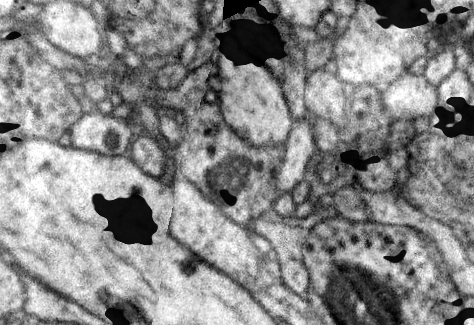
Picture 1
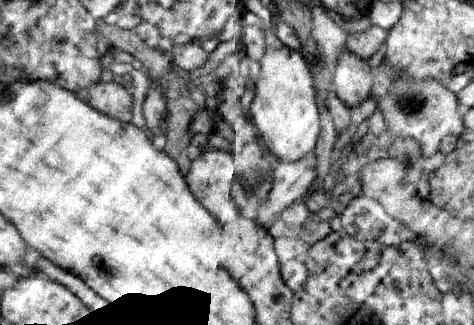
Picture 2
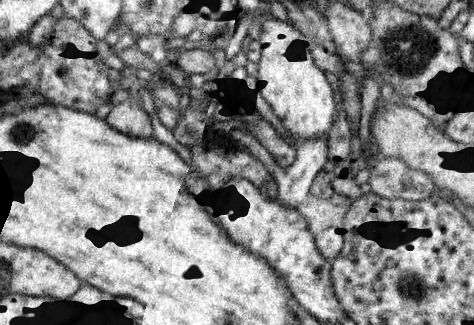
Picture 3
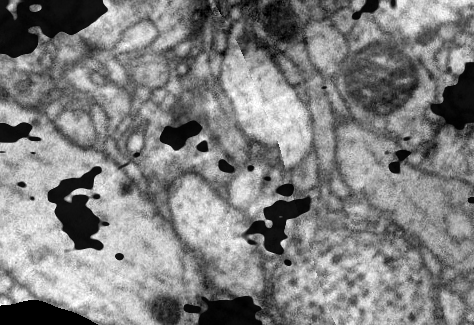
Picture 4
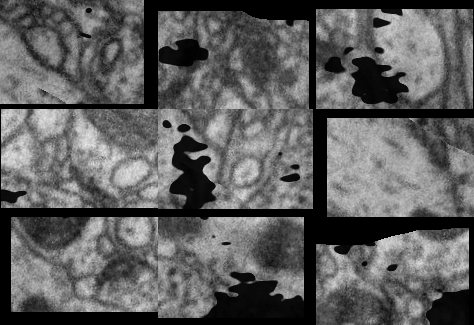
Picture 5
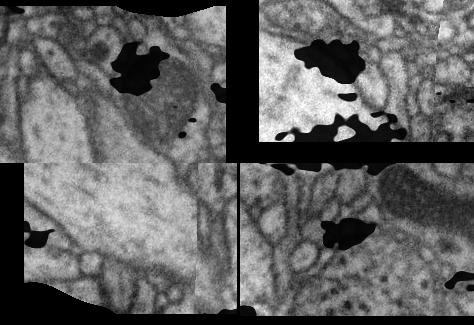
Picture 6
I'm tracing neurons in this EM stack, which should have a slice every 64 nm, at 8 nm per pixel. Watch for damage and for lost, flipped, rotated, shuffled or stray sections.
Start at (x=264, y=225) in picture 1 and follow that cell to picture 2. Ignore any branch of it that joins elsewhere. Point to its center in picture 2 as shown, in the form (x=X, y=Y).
(x=286, y=244)

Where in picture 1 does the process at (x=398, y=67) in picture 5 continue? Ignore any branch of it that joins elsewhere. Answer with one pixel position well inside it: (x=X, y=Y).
(x=252, y=103)

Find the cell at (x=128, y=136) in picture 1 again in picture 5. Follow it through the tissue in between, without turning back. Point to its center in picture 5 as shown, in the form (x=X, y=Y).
(x=44, y=43)

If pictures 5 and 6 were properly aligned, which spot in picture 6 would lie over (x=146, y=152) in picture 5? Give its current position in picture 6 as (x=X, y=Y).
(x=455, y=8)

